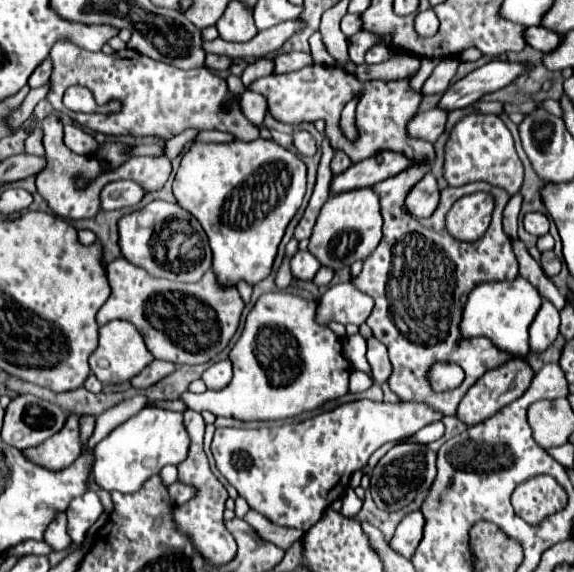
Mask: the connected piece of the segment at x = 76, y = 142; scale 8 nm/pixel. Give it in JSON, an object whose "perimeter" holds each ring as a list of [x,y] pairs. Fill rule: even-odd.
{"perimeter":[[[65,126],[65,146],[71,148],[75,154],[93,156],[97,154],[99,142],[79,126]]]}

